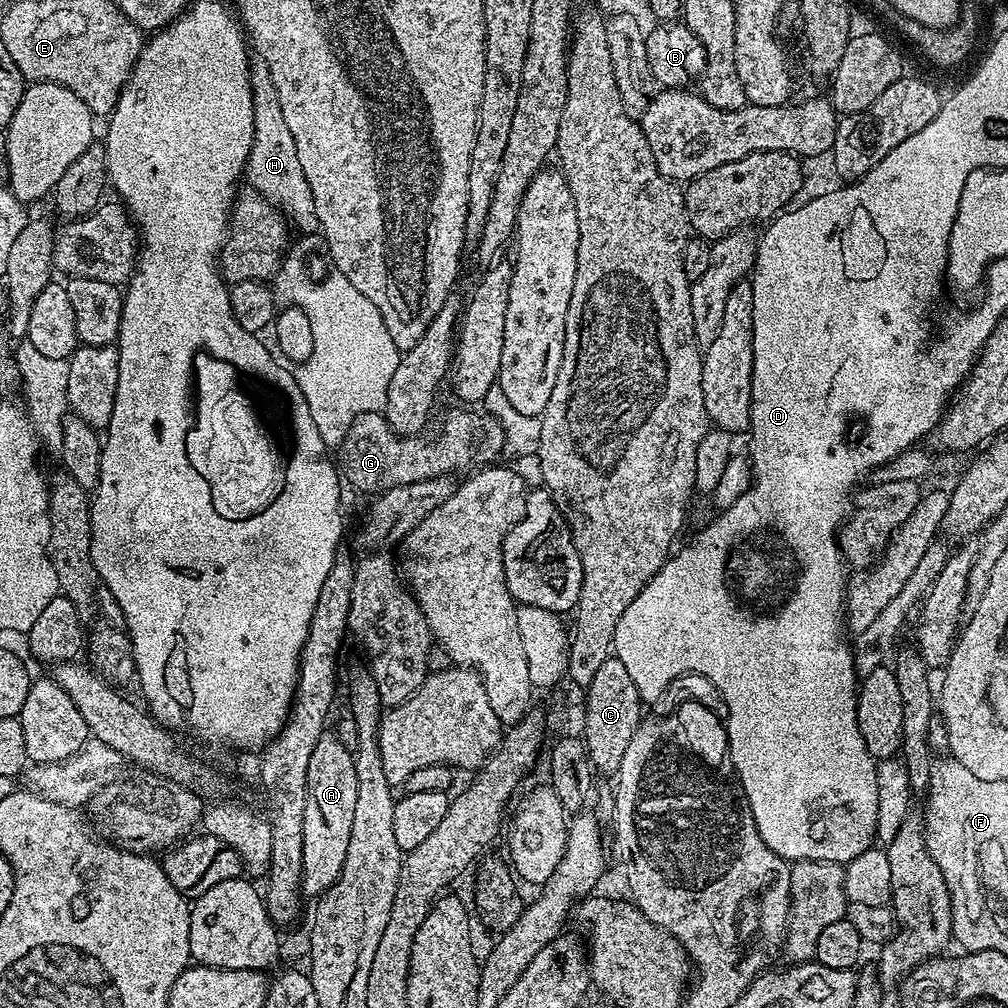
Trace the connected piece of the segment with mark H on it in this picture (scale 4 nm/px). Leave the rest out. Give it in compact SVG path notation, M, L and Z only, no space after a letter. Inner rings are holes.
M256 58L250 67L254 94L254 142L248 155L246 180L252 183L249 184L251 191L269 200L295 231L297 228L300 232L315 233L320 223L314 210L314 194L310 194L310 182L306 182L306 174L302 174L302 165L298 163L298 146L294 142L294 134L290 134L286 126L286 117L282 115L278 90L274 90L274 78L270 78L270 66Z

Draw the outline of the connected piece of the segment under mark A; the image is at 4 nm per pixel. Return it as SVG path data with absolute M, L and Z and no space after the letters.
M326 734L318 742L318 746L314 746L314 754L310 757L310 766L307 767L306 775L306 810L305 821L303 823L302 845L301 889L305 897L312 896L311 898L319 898L323 896L326 890L330 890L330 886L334 886L338 882L338 874L342 874L342 862L346 862L346 849L350 847L350 830L354 826L354 806L358 799L358 778L354 774L354 758L352 754L353 751L347 749L335 734Z

